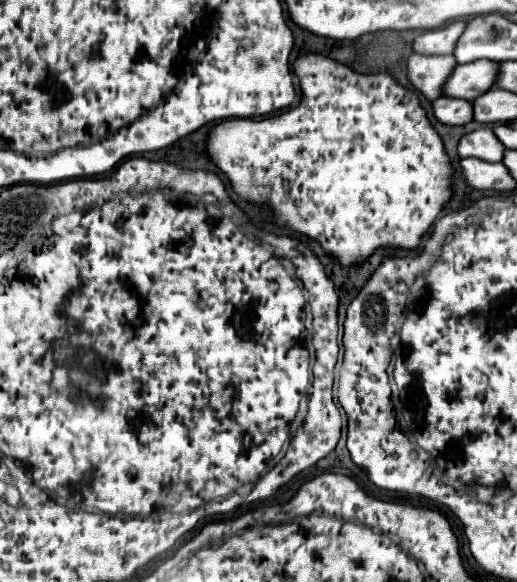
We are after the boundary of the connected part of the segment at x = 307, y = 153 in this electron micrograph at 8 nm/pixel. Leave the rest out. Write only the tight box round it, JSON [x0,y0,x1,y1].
[204,53,454,269]

